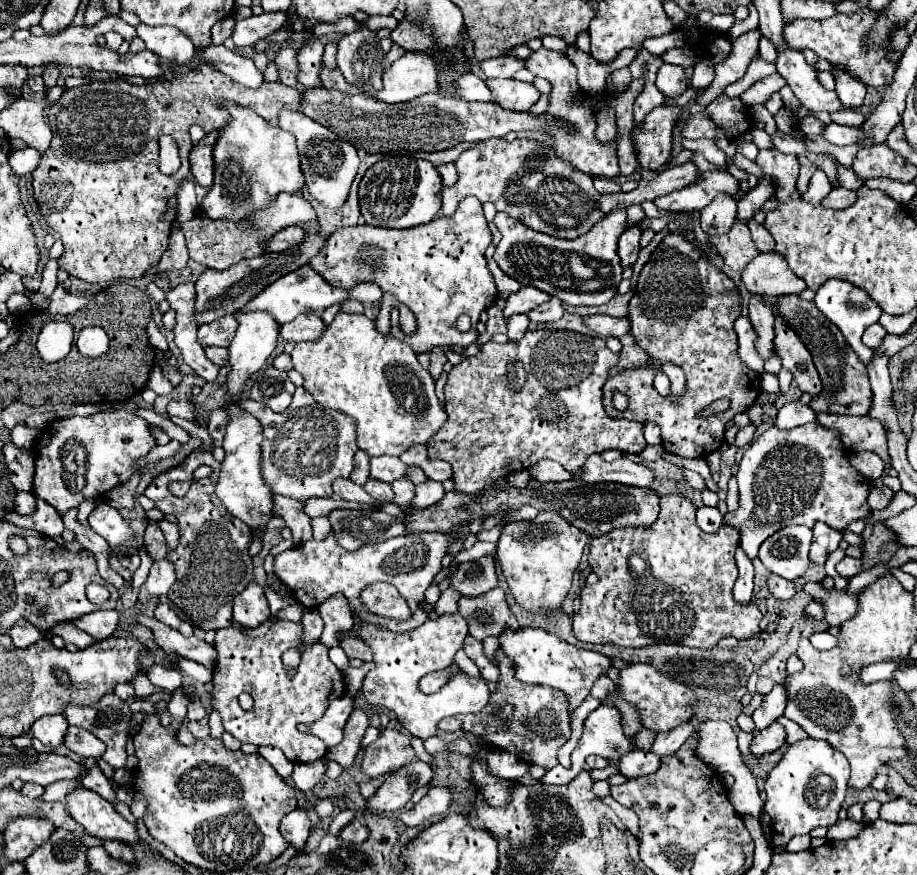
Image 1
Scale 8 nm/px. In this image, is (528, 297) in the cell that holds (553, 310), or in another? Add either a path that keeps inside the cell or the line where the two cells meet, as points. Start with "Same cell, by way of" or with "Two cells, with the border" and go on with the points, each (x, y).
Two cells, with the border (527, 314), (528, 312), (530, 312), (530, 310), (533, 310), (534, 308), (540, 306), (540, 304), (548, 302), (548, 300), (550, 300), (551, 297)

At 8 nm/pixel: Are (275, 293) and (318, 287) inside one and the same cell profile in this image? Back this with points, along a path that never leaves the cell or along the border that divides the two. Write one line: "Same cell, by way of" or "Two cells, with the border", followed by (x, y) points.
Same cell, by way of (296, 291)

